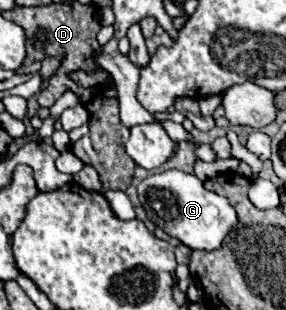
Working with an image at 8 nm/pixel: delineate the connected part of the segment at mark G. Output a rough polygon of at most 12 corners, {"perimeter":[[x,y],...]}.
{"perimeter":[[202,180],[140,182],[148,220],[192,250],[218,250],[236,210]]}

